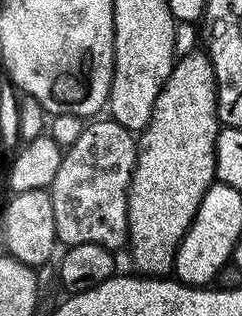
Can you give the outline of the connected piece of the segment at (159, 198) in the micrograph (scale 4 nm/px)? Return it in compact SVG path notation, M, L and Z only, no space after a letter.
M208 51L184 53L174 63L151 110L149 124L139 134L137 161L129 187L127 253L142 276L165 278L173 272L177 247L183 242L203 194L215 183L217 83Z

